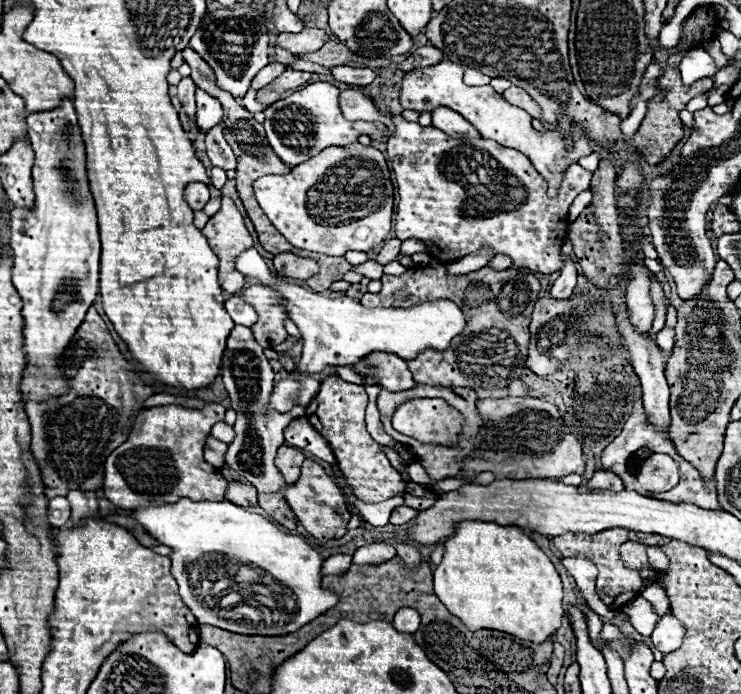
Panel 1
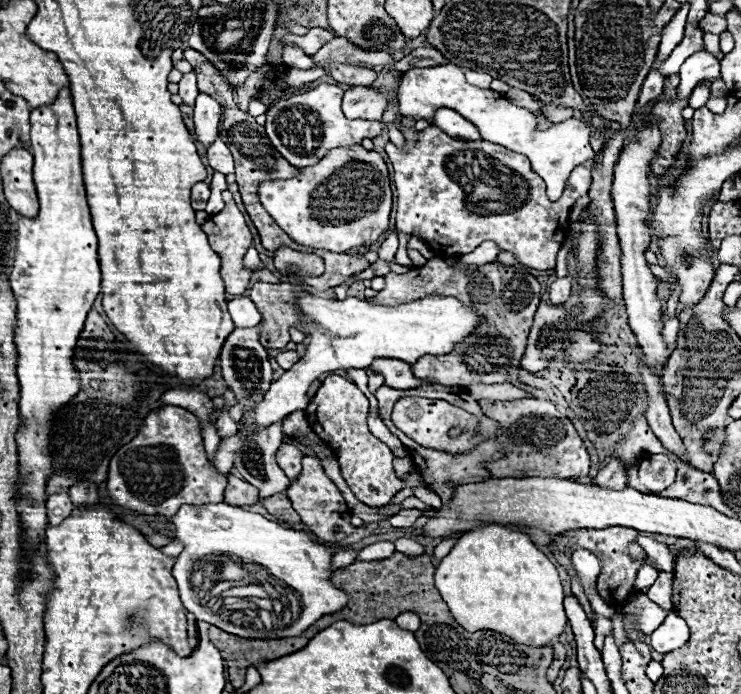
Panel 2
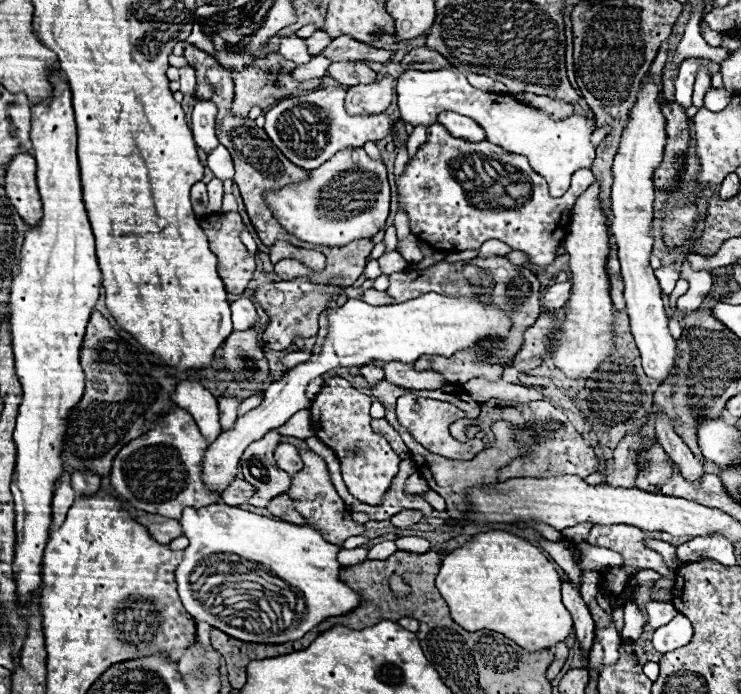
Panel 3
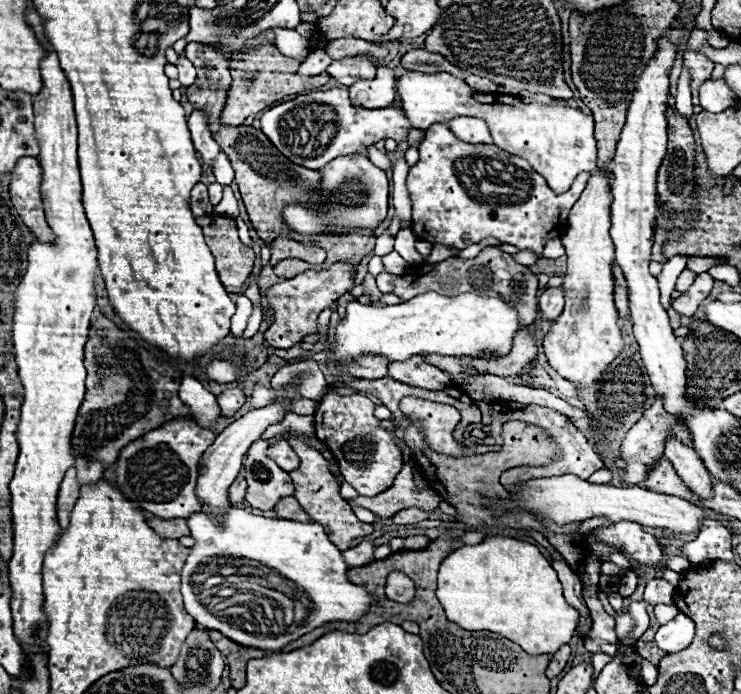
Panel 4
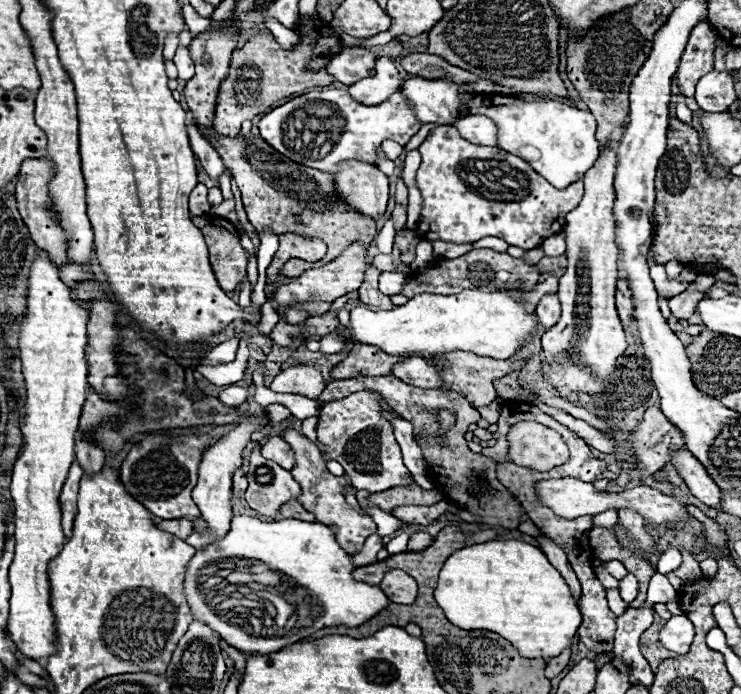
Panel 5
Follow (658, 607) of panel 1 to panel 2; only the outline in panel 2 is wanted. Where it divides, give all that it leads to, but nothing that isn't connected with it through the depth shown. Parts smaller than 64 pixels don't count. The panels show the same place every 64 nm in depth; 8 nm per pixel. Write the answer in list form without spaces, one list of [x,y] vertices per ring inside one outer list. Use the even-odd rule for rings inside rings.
[[[660,572],[656,582],[648,590],[648,598],[656,602],[658,606],[672,610],[672,600],[670,600],[670,590],[672,590],[672,574],[670,572]]]

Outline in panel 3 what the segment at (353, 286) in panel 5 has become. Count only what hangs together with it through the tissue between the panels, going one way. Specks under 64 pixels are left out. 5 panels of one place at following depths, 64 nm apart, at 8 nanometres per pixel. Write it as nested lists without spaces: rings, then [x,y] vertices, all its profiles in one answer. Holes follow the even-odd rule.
[[[294,278],[294,280],[280,280],[262,284],[254,296],[260,300],[262,308],[270,316],[270,324],[262,334],[264,346],[272,350],[284,350],[294,344],[294,338],[310,338],[318,332],[318,314],[330,306],[332,296],[338,296],[342,292],[342,286],[338,284],[314,284],[308,278]]]

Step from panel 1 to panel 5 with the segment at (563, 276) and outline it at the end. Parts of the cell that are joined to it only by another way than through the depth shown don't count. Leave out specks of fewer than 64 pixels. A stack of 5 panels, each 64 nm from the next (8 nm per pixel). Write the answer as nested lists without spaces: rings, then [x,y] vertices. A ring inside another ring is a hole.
[[[544,296],[536,308],[536,316],[540,320],[540,324],[548,330],[552,328],[552,324],[556,324],[556,320],[560,320],[560,302],[558,296]]]

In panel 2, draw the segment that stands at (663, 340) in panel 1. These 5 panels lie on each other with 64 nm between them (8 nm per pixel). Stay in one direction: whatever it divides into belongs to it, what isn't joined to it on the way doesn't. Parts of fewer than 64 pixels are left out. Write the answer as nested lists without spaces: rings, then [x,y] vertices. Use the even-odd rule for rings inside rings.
[[[677,317],[670,318],[664,323],[662,336],[668,345],[673,345],[676,343],[678,332],[679,320],[677,319]]]

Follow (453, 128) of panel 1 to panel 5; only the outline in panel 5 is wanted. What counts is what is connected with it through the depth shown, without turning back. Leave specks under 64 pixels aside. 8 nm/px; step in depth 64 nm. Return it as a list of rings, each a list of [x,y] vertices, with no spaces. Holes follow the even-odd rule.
[[[470,114],[460,118],[454,124],[468,142],[480,144],[480,146],[496,146],[496,122],[488,120],[488,116],[480,114]]]

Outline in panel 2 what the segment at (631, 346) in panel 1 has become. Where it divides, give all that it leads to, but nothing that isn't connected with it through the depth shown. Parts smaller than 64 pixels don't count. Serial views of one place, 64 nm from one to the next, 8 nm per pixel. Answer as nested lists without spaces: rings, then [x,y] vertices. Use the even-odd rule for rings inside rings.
[[[638,350],[640,356],[640,368],[642,368],[642,378],[644,378],[644,386],[648,392],[648,410],[646,410],[646,420],[650,424],[650,428],[654,430],[654,434],[658,436],[658,440],[662,442],[662,446],[666,450],[670,450],[672,454],[676,454],[684,464],[692,466],[686,452],[684,452],[684,444],[680,440],[680,436],[676,434],[672,420],[670,420],[670,412],[666,406],[666,398],[662,394],[662,382],[660,376],[656,372],[650,372],[644,366],[644,354],[642,350]]]

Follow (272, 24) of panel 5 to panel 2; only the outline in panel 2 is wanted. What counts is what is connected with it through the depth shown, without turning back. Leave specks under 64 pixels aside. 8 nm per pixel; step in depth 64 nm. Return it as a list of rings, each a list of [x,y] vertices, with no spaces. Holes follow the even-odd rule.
[[[288,44],[282,48],[282,60],[290,68],[312,68],[314,66],[310,56],[306,56],[300,48],[288,46]]]

